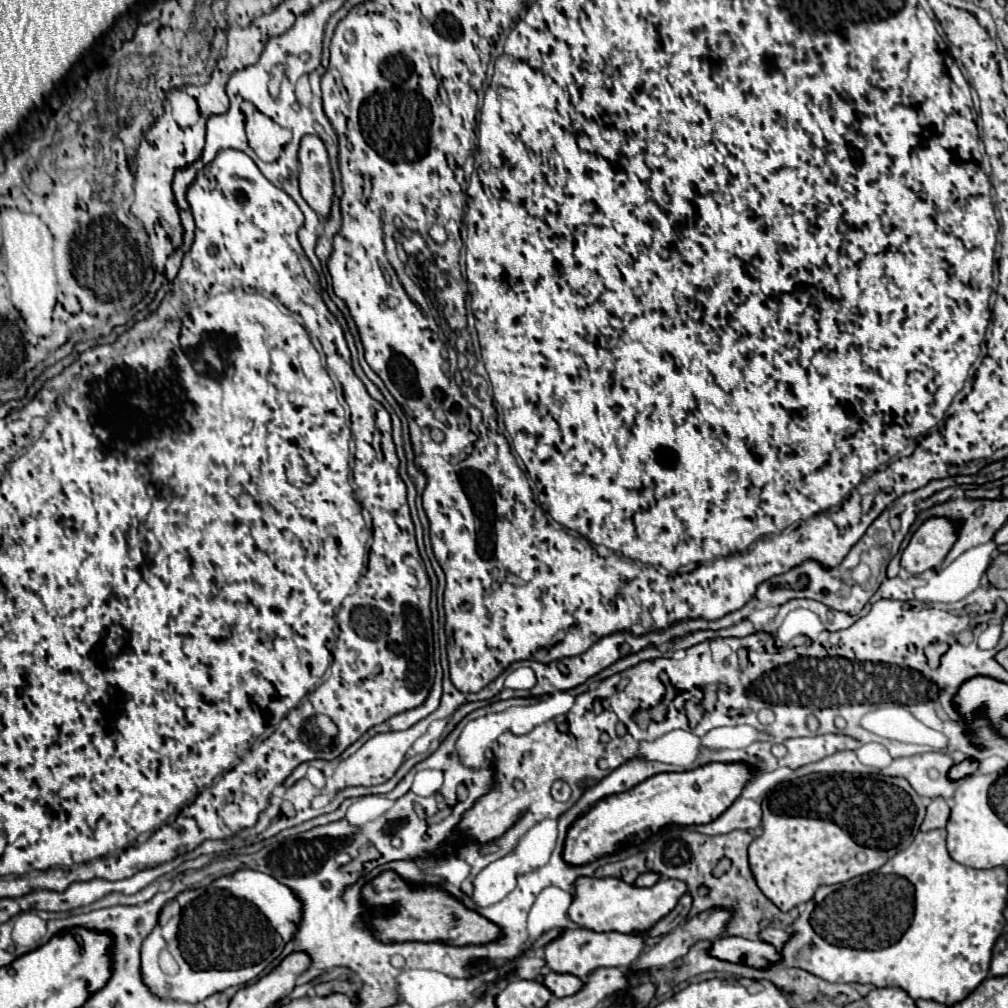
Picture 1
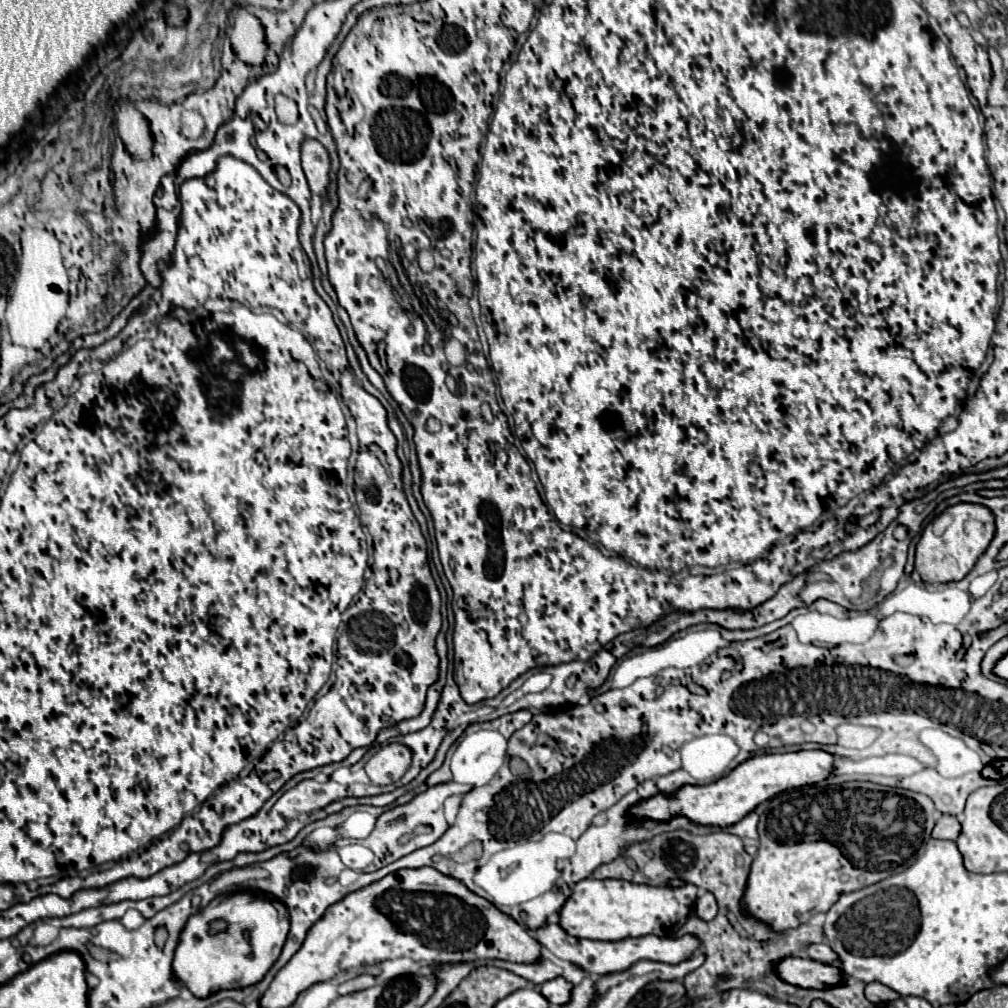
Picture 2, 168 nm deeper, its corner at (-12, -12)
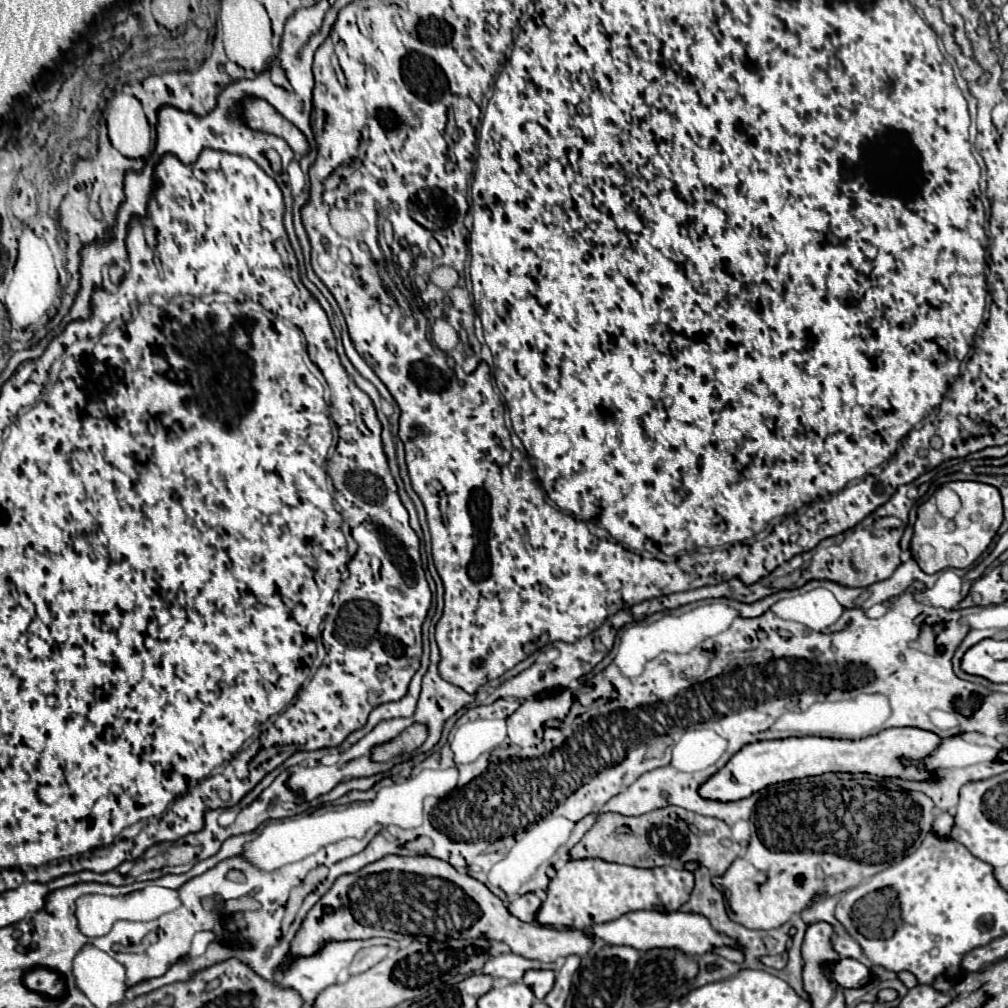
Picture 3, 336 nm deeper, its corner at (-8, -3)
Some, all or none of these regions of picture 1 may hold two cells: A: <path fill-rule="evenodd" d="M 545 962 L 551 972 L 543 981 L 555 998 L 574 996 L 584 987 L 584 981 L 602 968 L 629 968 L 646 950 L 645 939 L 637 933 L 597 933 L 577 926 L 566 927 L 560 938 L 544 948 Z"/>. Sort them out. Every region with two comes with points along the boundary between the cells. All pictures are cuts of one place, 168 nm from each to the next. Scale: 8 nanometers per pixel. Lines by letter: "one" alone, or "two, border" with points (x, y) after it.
A: two, border (551, 971), (572, 973), (583, 981)

